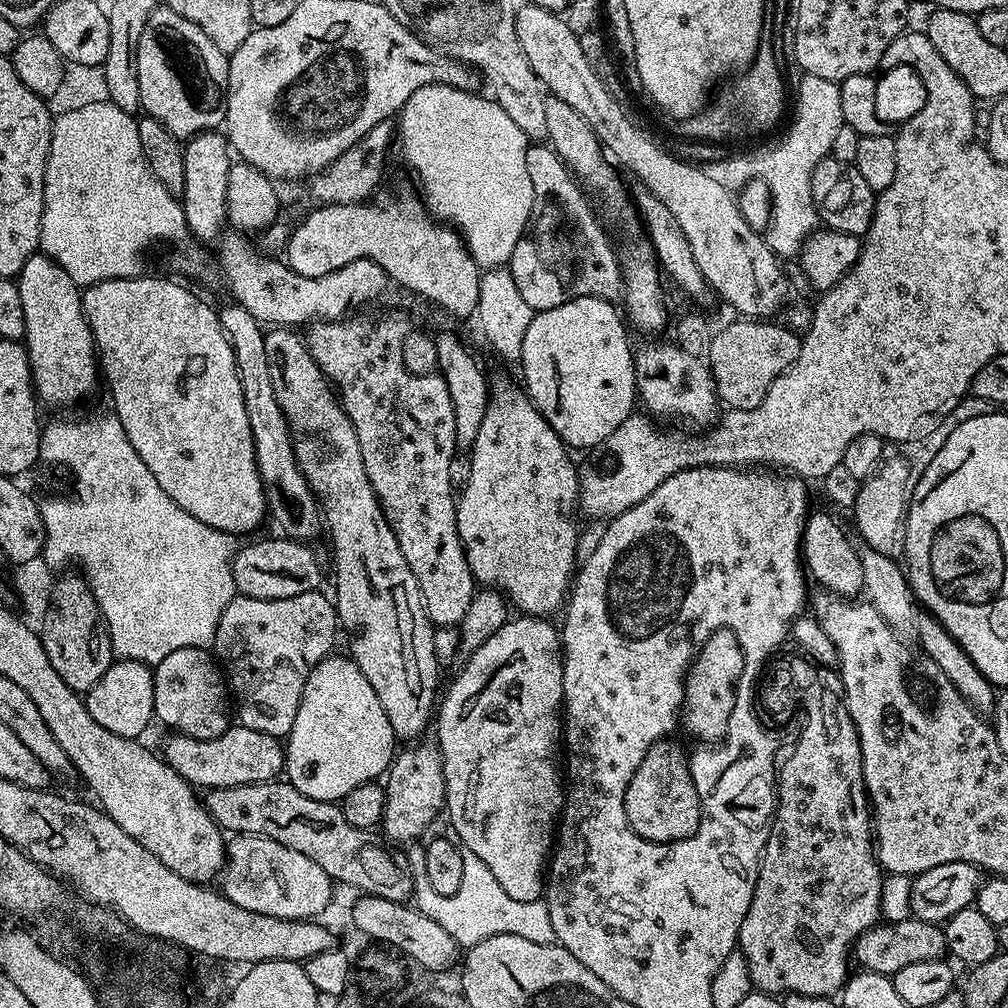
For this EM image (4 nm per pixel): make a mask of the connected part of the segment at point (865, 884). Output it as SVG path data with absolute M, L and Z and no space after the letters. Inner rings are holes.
M832 674L832 676L824 676L820 680L820 688L824 692L820 692L812 700L812 717L804 724L804 729L800 732L800 737L796 740L796 745L792 748L792 753L788 757L783 757L782 763L778 768L778 791L776 793L776 815L772 818L772 831L768 834L768 845L764 848L764 855L760 862L760 872L756 876L756 885L754 886L754 898L750 902L750 910L746 910L746 918L742 918L742 930L740 931L740 939L738 941L738 950L746 958L746 966L750 970L750 978L752 979L753 989L769 994L787 994L790 992L797 992L798 994L810 994L811 996L827 996L829 998L835 997L837 993L843 989L849 975L848 960L850 964L850 953L853 951L856 939L866 930L875 928L878 921L881 919L880 915L880 899L882 898L882 886L884 885L884 876L880 867L879 860L876 859L876 845L874 843L874 825L872 822L872 813L870 811L870 801L868 799L868 789L864 787L864 771L862 770L862 750L860 749L860 735L856 733L854 722L850 718L848 708L839 699L832 700L832 696L828 692L839 693L840 677L839 675ZM828 704L828 716L823 712L823 708Z

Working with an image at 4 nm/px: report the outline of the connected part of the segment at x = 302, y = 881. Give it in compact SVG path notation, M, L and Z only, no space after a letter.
M236 834L227 841L224 871L218 877L219 891L234 902L234 906L242 906L242 910L252 910L254 914L264 914L274 918L287 920L311 920L320 918L332 900L334 882L318 866L318 862L310 862L306 854L298 854L298 850L290 850L290 846L282 846L282 842L274 842L265 836L246 836Z

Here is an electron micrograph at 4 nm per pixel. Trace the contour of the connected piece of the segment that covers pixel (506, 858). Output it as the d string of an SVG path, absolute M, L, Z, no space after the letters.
M519 615L509 619L507 623L500 627L496 633L492 634L478 650L474 651L467 659L463 661L464 669L456 676L456 681L448 688L448 693L443 693L442 699L438 704L438 711L434 716L434 728L436 724L436 737L434 737L435 743L438 745L440 750L440 757L444 763L444 802L446 805L446 817L452 823L452 828L455 839L459 841L463 847L468 848L472 853L478 854L478 858L482 858L482 862L486 862L486 866L490 869L490 874L494 874L495 880L498 882L498 886L502 886L502 890L506 890L506 894L510 894L510 898L518 898L518 902L534 902L535 900L541 899L546 892L546 869L550 864L550 853L554 848L554 833L558 828L558 821L562 815L562 809L564 807L564 798L566 795L565 789L562 787L562 772L556 769L556 747L559 749L562 744L562 709L564 706L564 649L562 647L562 636L551 623L551 619L543 616L525 616Z

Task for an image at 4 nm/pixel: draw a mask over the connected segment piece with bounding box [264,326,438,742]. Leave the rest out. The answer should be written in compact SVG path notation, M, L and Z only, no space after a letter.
M276 326L264 332L266 361L270 368L271 385L274 386L274 394L277 396L278 406L284 411L285 420L288 423L297 465L305 476L306 482L312 488L316 503L319 505L319 511L322 513L323 523L326 525L326 534L328 530L328 536L332 539L332 560L336 563L336 596L334 595L334 603L339 623L343 627L345 624L352 631L350 659L358 666L358 670L362 670L362 674L366 674L366 682L370 682L370 686L374 686L374 694L378 694L378 702L382 702L382 710L386 710L386 718L390 718L390 726L394 730L396 737L401 741L408 740L404 742L412 742L417 738L423 737L420 735L423 734L424 727L427 724L429 727L430 721L434 716L434 705L438 700L438 692L436 696L438 665L434 656L434 638L432 637L434 626L428 620L418 582L414 578L410 566L406 566L406 558L402 558L402 550L398 546L398 538L393 534L392 525L385 518L384 511L380 509L380 499L376 497L376 491L370 486L370 478L366 474L366 466L362 462L362 446L358 446L358 434L354 430L350 418L344 413L337 393L330 387L328 377L324 375L324 371L318 367L315 358L310 354L305 337L301 333L299 336L296 332L299 331L293 330L288 326Z

